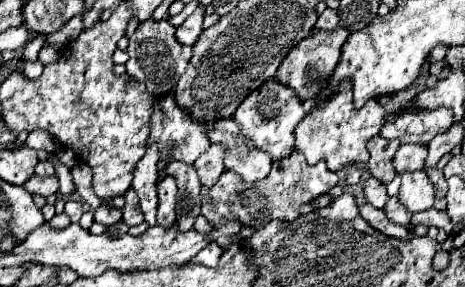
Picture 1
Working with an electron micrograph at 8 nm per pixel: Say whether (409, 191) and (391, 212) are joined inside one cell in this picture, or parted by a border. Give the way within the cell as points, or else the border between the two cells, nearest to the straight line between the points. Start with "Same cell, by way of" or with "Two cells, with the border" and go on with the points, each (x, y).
Two cells, with the border (397, 197), (399, 203), (402, 204), (402, 206), (406, 210), (409, 210), (412, 213)

